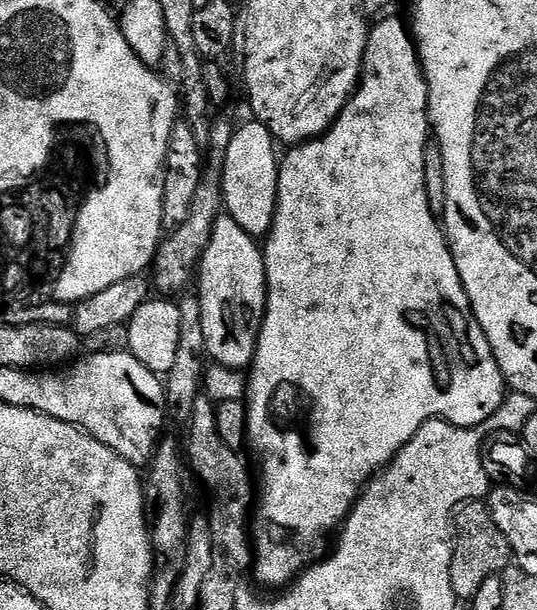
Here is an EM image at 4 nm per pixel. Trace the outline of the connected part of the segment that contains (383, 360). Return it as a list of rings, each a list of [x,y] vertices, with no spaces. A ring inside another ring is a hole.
[[[383,18],[383,19],[381,19],[381,20],[380,20],[380,22],[379,22],[379,23],[377,23],[377,24],[376,24],[376,26],[375,26],[375,23],[374,23],[374,25],[372,25],[372,26],[371,26],[371,27],[370,27],[370,30],[369,30],[369,33],[368,33],[368,35],[367,35],[367,52],[366,52],[366,56],[365,56],[365,57],[364,57],[364,58],[363,58],[363,77],[362,77],[362,79],[361,79],[361,85],[360,85],[360,87],[359,87],[359,89],[358,89],[358,90],[356,90],[356,91],[355,91],[355,93],[354,93],[354,94],[352,94],[352,95],[351,95],[351,98],[350,98],[350,100],[349,100],[349,101],[347,101],[347,107],[345,107],[345,109],[344,109],[344,110],[343,110],[343,111],[342,111],[342,112],[340,112],[340,114],[339,114],[339,116],[338,116],[338,118],[336,118],[336,119],[335,119],[335,121],[334,121],[334,122],[332,122],[332,124],[331,124],[331,129],[330,129],[330,130],[328,130],[328,131],[327,131],[327,133],[326,133],[326,134],[322,134],[322,136],[320,136],[320,137],[319,137],[319,138],[312,138],[312,139],[311,139],[311,141],[310,141],[310,142],[301,142],[301,143],[299,143],[299,145],[297,145],[297,146],[293,146],[293,147],[290,147],[290,149],[288,149],[288,150],[287,150],[287,151],[286,151],[286,152],[287,152],[287,153],[288,153],[288,154],[287,154],[287,155],[285,155],[285,156],[284,156],[284,155],[282,155],[282,158],[281,158],[281,161],[280,161],[280,163],[279,163],[279,199],[278,199],[278,200],[277,200],[277,208],[276,208],[276,209],[275,209],[275,219],[274,219],[274,220],[273,220],[273,224],[272,224],[272,225],[271,225],[271,232],[270,232],[270,234],[268,234],[268,235],[266,235],[266,238],[265,238],[265,245],[264,245],[264,246],[263,246],[263,247],[262,247],[262,251],[263,251],[263,259],[264,259],[264,260],[265,260],[265,272],[266,272],[266,273],[267,273],[267,314],[266,314],[266,316],[265,316],[265,317],[264,317],[264,322],[263,322],[263,327],[262,327],[262,328],[261,328],[261,330],[260,330],[260,334],[259,334],[259,342],[258,342],[258,343],[257,343],[257,345],[256,345],[256,354],[255,354],[255,358],[254,358],[254,361],[253,361],[253,362],[252,362],[252,363],[251,363],[251,365],[250,365],[250,367],[249,367],[249,401],[248,401],[248,402],[247,402],[247,415],[248,415],[248,416],[249,416],[249,436],[248,436],[248,437],[247,437],[247,440],[248,440],[248,443],[249,443],[249,446],[250,446],[250,449],[251,449],[251,450],[252,450],[252,451],[253,451],[253,450],[254,450],[254,449],[255,449],[255,454],[256,454],[256,456],[257,456],[257,457],[259,457],[259,470],[260,470],[260,472],[261,472],[261,473],[263,473],[263,486],[262,486],[262,482],[261,482],[261,497],[260,497],[260,498],[259,498],[259,499],[258,499],[258,502],[257,502],[257,514],[260,514],[260,516],[261,516],[261,517],[263,517],[263,522],[259,522],[259,523],[257,523],[257,524],[256,524],[256,526],[255,526],[255,523],[254,523],[254,526],[253,526],[253,550],[254,550],[254,553],[255,553],[255,554],[256,554],[256,555],[257,555],[257,557],[256,557],[256,558],[255,558],[255,559],[254,559],[254,562],[253,562],[253,574],[254,574],[254,577],[256,577],[256,576],[257,576],[257,577],[259,577],[259,578],[260,578],[260,580],[261,580],[261,581],[263,581],[263,582],[264,582],[264,584],[265,584],[265,585],[267,585],[267,586],[279,586],[279,587],[275,587],[275,588],[283,588],[283,587],[286,587],[286,586],[287,586],[287,585],[288,585],[288,584],[290,584],[290,583],[292,583],[292,582],[294,582],[294,581],[295,581],[295,579],[296,579],[296,578],[298,578],[298,577],[299,577],[299,575],[300,575],[300,574],[302,574],[302,573],[303,573],[303,571],[304,571],[304,570],[306,570],[306,569],[307,569],[307,567],[308,567],[308,566],[310,566],[310,565],[312,565],[312,564],[314,564],[314,563],[316,563],[316,562],[318,562],[318,561],[320,561],[320,559],[322,559],[322,558],[323,558],[323,557],[324,557],[324,555],[326,555],[326,554],[327,554],[327,553],[328,553],[328,550],[329,550],[329,542],[328,542],[328,546],[327,546],[327,533],[329,533],[329,532],[330,532],[330,530],[332,530],[332,532],[335,532],[335,531],[338,531],[338,530],[339,530],[339,529],[340,529],[340,527],[342,527],[342,525],[343,525],[343,523],[344,523],[344,521],[345,521],[345,519],[346,519],[346,517],[347,517],[347,515],[348,515],[348,514],[350,514],[350,513],[351,513],[351,509],[353,509],[353,508],[354,508],[354,506],[355,506],[355,502],[356,502],[356,500],[357,500],[357,499],[358,499],[358,498],[359,498],[359,496],[360,496],[360,493],[361,493],[361,491],[362,491],[362,489],[363,489],[363,487],[364,487],[364,486],[366,486],[366,485],[367,485],[367,483],[368,483],[368,482],[370,482],[370,481],[371,481],[371,479],[372,479],[372,478],[374,478],[374,477],[375,477],[375,475],[376,475],[376,474],[378,474],[378,473],[379,473],[379,471],[380,471],[380,470],[385,470],[385,469],[387,469],[387,467],[388,467],[388,466],[390,466],[390,465],[391,465],[391,461],[393,461],[393,459],[394,459],[394,458],[395,458],[395,457],[396,457],[396,456],[397,456],[397,455],[399,455],[399,453],[400,453],[400,452],[401,452],[401,448],[405,448],[405,444],[409,444],[409,442],[410,442],[410,441],[411,441],[411,440],[413,440],[413,436],[417,436],[417,432],[418,432],[418,431],[419,431],[419,430],[420,430],[420,428],[421,428],[421,427],[423,427],[423,425],[424,425],[424,424],[425,424],[425,423],[426,423],[426,422],[431,422],[431,421],[433,421],[433,420],[434,420],[434,418],[444,418],[444,420],[446,420],[446,422],[451,422],[451,423],[452,423],[452,424],[454,424],[454,426],[469,426],[469,427],[472,427],[472,428],[479,428],[479,427],[482,427],[482,425],[483,425],[483,422],[484,422],[484,421],[485,421],[485,420],[489,420],[489,419],[490,419],[490,418],[492,418],[492,417],[493,417],[493,415],[494,415],[494,414],[496,414],[496,412],[497,412],[497,411],[499,411],[499,409],[500,409],[500,408],[501,408],[501,406],[502,406],[502,404],[503,404],[503,400],[504,400],[504,398],[506,398],[506,397],[507,397],[507,395],[508,395],[508,393],[509,393],[509,387],[508,387],[508,385],[507,385],[507,383],[506,383],[506,381],[505,381],[505,379],[504,379],[504,376],[503,376],[503,373],[502,373],[502,372],[501,372],[501,368],[500,368],[500,367],[499,367],[499,365],[498,365],[498,364],[497,364],[497,360],[496,360],[496,359],[495,359],[495,357],[494,357],[494,356],[493,356],[493,348],[492,348],[492,347],[491,347],[491,345],[490,345],[490,344],[489,344],[489,340],[488,340],[488,339],[487,339],[487,337],[486,337],[486,336],[485,336],[485,332],[484,332],[484,331],[483,331],[483,329],[482,329],[482,328],[481,328],[481,324],[480,324],[480,323],[479,323],[479,321],[478,321],[478,320],[476,320],[476,319],[475,319],[475,313],[474,313],[474,312],[473,312],[473,308],[472,308],[472,307],[471,307],[471,305],[470,305],[470,304],[469,304],[469,296],[468,296],[468,295],[467,295],[467,293],[466,293],[466,292],[465,292],[465,288],[464,288],[464,287],[463,287],[463,285],[462,285],[462,284],[461,284],[461,276],[460,276],[460,275],[459,275],[459,273],[458,273],[458,272],[457,272],[457,264],[456,264],[456,263],[455,263],[455,261],[454,261],[454,260],[453,260],[453,256],[452,256],[452,255],[451,255],[451,248],[450,248],[450,245],[449,245],[449,243],[448,243],[448,240],[447,240],[447,236],[446,236],[446,233],[445,233],[445,230],[444,230],[444,227],[443,227],[443,226],[442,226],[442,225],[441,225],[441,222],[440,222],[440,219],[439,219],[439,218],[438,218],[438,217],[437,217],[437,214],[436,214],[436,211],[434,211],[434,210],[432,210],[432,209],[431,209],[431,204],[430,204],[430,202],[429,202],[429,196],[428,196],[428,195],[427,195],[427,192],[426,192],[426,190],[425,190],[425,148],[426,148],[426,147],[427,147],[427,144],[428,144],[428,141],[429,141],[429,115],[428,115],[428,113],[427,113],[427,105],[428,105],[428,104],[429,104],[429,94],[430,94],[430,92],[429,92],[429,88],[428,88],[428,87],[427,87],[427,75],[426,75],[426,74],[424,74],[424,73],[423,73],[423,64],[422,64],[422,62],[420,62],[420,60],[419,60],[419,51],[418,51],[418,49],[417,49],[417,47],[416,47],[416,45],[415,45],[415,40],[414,40],[414,37],[413,37],[413,35],[412,35],[412,33],[411,33],[411,31],[410,31],[410,29],[409,29],[409,26],[408,26],[408,23],[407,23],[407,22],[406,22],[406,21],[404,21],[404,19],[403,19],[403,22],[402,22],[402,20],[401,20],[401,19],[399,19],[399,18]]]

